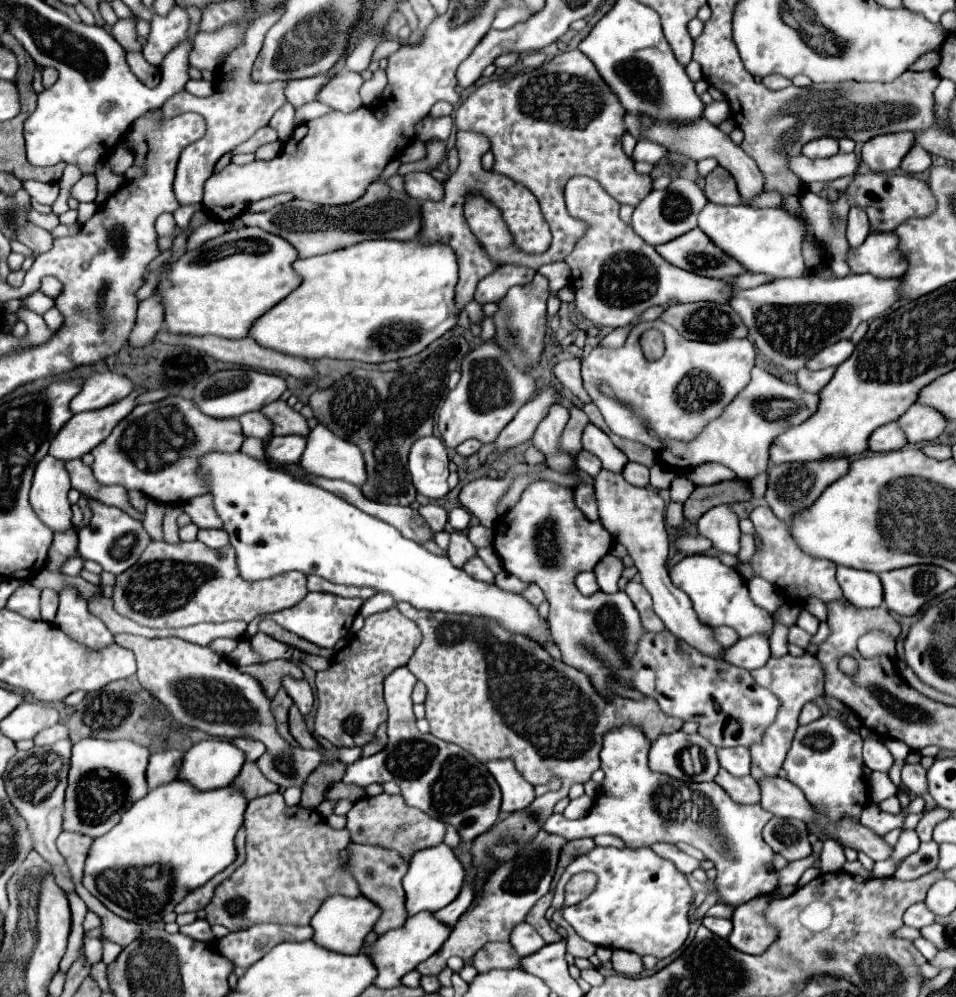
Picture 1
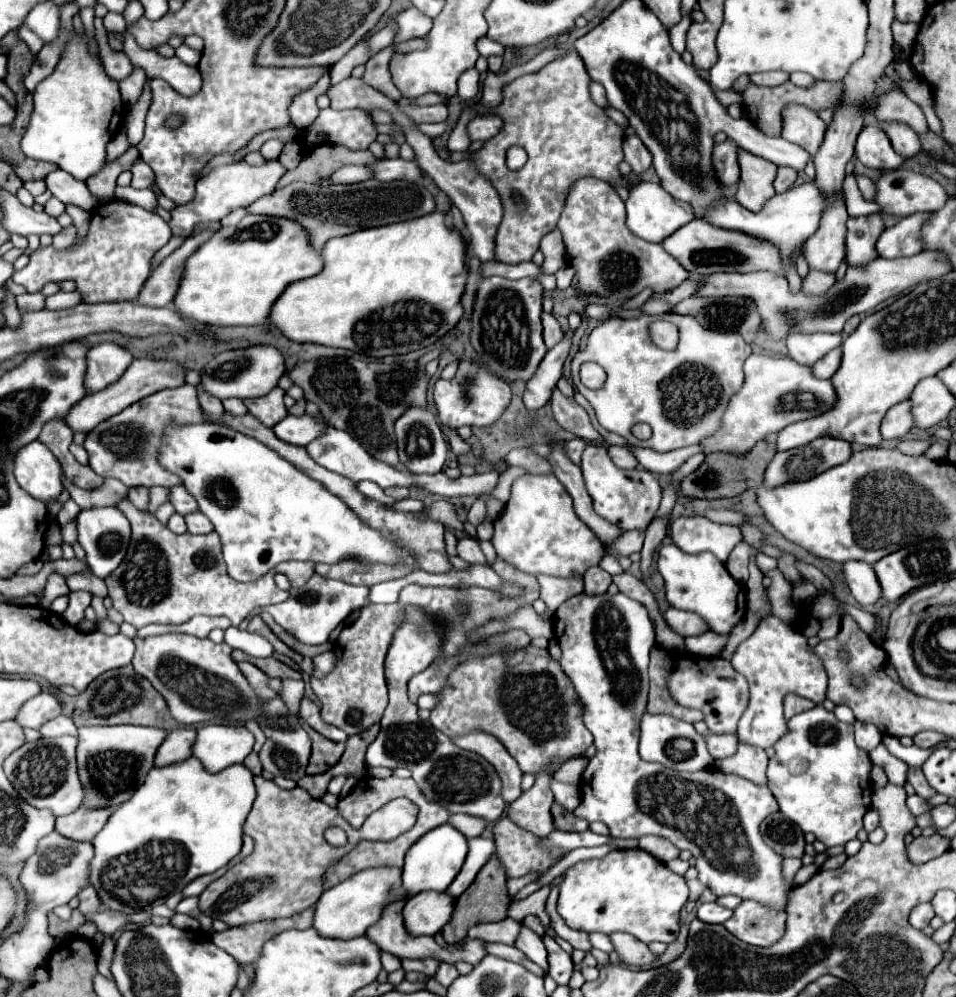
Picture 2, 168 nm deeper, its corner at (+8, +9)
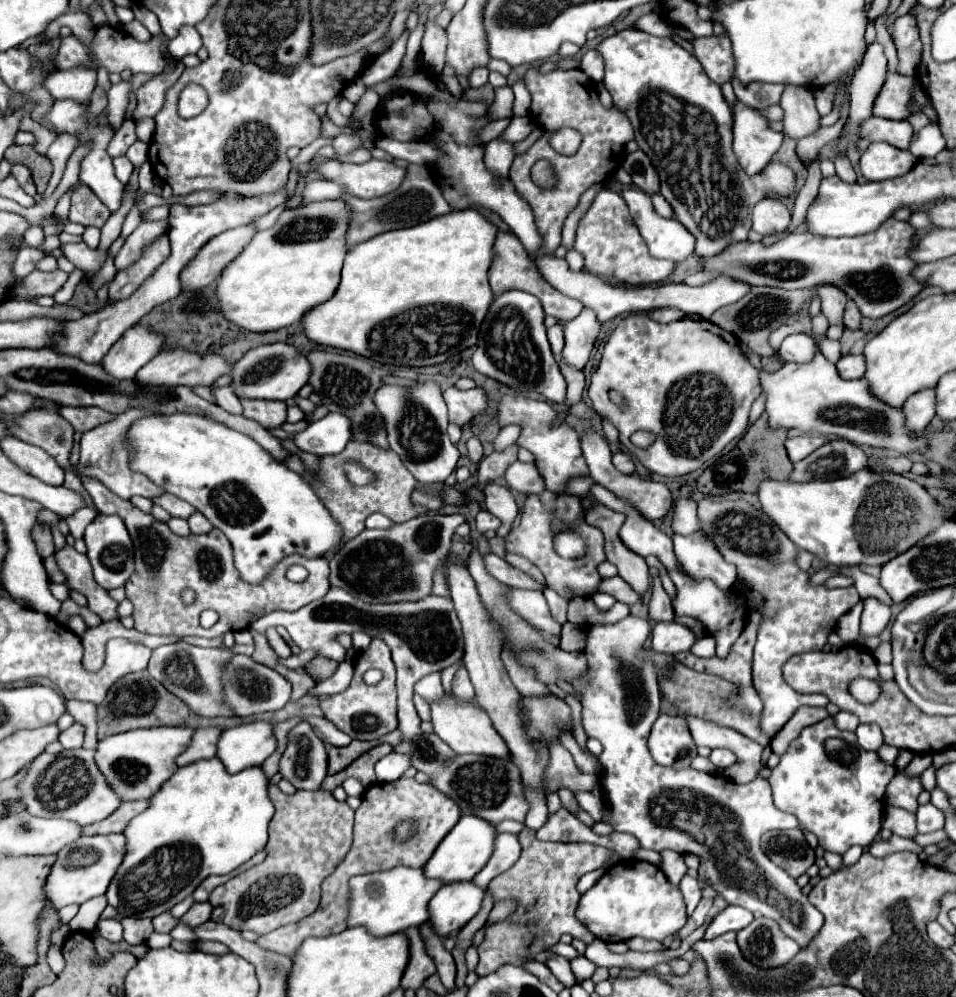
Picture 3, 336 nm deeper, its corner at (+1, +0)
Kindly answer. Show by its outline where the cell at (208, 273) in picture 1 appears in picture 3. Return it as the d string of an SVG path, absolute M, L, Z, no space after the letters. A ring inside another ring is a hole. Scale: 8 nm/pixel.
M342 200L314 202L298 210L284 210L276 224L268 230L256 232L250 244L234 258L216 280L216 296L222 316L232 320L232 324L250 330L250 332L272 332L294 322L300 322L302 316L320 302L326 302L340 282L340 268L346 254L344 234L348 228L348 206Z

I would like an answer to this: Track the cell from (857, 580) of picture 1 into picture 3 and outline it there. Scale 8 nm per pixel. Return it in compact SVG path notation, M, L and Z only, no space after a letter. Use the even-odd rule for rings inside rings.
M864 598L864 612L860 622L860 638L858 642L864 642L864 636L878 636L884 626L890 622L890 606L876 598Z

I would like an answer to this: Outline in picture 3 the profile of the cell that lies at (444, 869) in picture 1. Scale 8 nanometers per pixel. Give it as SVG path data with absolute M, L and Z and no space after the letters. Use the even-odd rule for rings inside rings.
M462 816L458 824L444 836L444 840L434 850L432 858L424 864L424 876L442 880L444 884L452 882L466 882L476 876L478 870L484 868L492 854L492 842L494 842L494 826L478 816Z

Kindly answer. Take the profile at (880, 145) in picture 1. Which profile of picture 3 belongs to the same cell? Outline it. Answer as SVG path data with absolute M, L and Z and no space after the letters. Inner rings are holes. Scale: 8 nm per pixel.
M886 142L870 144L860 156L860 172L866 180L890 180L904 176L914 168L916 158Z

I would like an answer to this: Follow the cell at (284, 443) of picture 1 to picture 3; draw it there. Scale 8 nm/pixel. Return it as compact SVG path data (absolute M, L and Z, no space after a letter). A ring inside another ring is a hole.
M326 414L320 420L314 420L306 426L306 430L288 434L282 428L270 430L280 440L290 440L298 446L298 450L312 452L316 456L340 454L350 440L350 420L344 414Z

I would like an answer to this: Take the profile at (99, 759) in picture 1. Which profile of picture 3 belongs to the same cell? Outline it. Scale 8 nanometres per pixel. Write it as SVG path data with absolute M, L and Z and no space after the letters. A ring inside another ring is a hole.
M146 728L114 734L98 742L96 764L102 776L106 776L106 784L110 784L110 788L122 796L122 802L144 800L150 798L160 784L172 776L176 768L174 760L190 744L192 734L192 728Z

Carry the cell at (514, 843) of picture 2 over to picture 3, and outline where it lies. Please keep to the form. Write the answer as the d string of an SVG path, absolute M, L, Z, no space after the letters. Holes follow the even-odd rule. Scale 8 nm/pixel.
M524 828L518 834L518 840L522 846L522 856L518 858L518 862L488 884L488 890L494 894L494 900L514 898L518 900L518 908L506 920L486 930L484 942L480 944L480 966L476 968L478 976L490 974L502 964L520 966L526 962L528 956L538 954L546 946L556 944L563 934L570 934L587 945L595 938L574 918L574 910L578 906L576 882L586 872L602 868L610 856L610 850L580 842L542 842L530 828Z

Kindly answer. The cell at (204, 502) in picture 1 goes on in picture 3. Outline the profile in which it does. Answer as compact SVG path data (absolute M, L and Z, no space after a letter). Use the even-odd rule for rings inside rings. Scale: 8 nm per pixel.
M162 494L160 498L154 498L152 502L160 504L164 510L168 510L172 516L178 516L178 518L190 518L196 510L192 504L186 504L184 500L176 498L176 496L170 496L170 494Z

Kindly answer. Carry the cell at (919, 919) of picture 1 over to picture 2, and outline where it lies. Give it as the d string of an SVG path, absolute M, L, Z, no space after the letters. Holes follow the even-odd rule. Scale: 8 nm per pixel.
M921 903L919 907L915 907L911 911L911 917L909 917L909 923L915 927L915 929L925 929L929 927L929 921L933 919L933 907L929 903Z

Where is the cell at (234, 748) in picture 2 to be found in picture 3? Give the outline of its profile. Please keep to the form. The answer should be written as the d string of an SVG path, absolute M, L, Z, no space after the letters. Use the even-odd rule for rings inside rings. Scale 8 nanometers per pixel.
M250 722L228 728L220 734L218 752L226 772L240 772L244 768L260 766L276 750L270 722Z

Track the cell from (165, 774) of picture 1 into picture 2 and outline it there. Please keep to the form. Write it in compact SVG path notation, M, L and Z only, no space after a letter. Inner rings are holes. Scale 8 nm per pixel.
M193 727L173 729L155 755L155 765L165 767L171 763L179 763L181 759L189 759L193 755L193 743L197 739L197 731Z

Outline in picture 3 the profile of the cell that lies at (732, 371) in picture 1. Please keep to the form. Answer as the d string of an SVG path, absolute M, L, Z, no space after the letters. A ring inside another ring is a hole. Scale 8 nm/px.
M632 314L624 318L608 338L602 360L592 372L588 396L596 412L618 428L620 442L648 470L662 476L684 476L716 458L726 448L726 444L742 436L746 430L750 406L760 396L760 382L758 370L744 356L738 340L732 334L722 332L712 322L678 320L670 324L658 324L652 322L648 314ZM610 390L616 390L624 398L624 404L614 404L608 396ZM636 430L654 432L656 442L646 450L636 448L630 442L630 434Z

